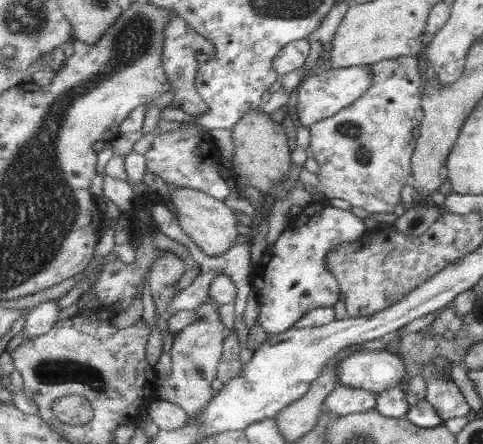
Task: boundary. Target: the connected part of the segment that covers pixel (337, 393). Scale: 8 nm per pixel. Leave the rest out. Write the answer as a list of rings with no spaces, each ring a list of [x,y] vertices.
[[[337,385],[323,402],[330,417],[343,416],[350,413],[360,413],[375,409],[378,393]]]

